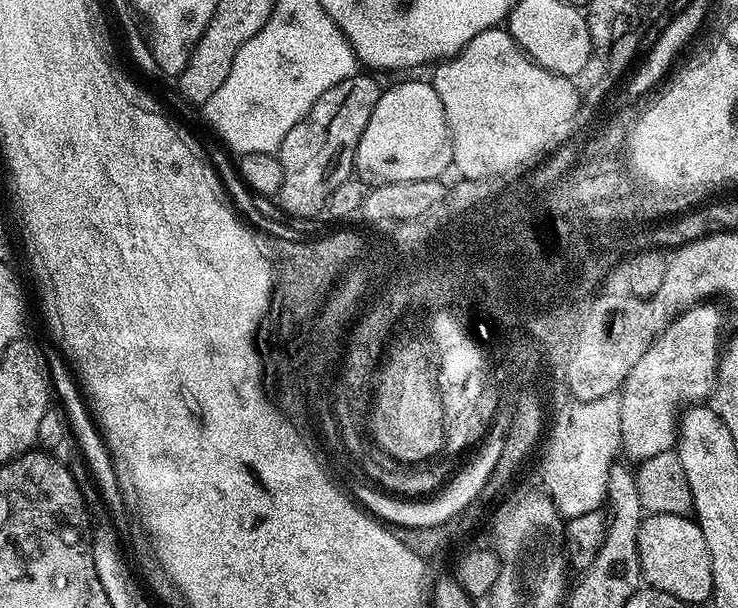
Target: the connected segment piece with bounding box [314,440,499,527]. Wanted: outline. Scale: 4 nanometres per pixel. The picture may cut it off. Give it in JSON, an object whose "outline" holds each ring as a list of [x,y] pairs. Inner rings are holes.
{"outline":[[[486,440],[478,454],[458,474],[453,473],[437,493],[429,498],[418,499],[397,497],[374,487],[369,481],[366,481],[362,465],[354,458],[349,460],[336,460],[336,456],[316,456],[314,458],[315,461],[319,459],[328,460],[328,472],[323,472],[322,475],[332,484],[334,490],[338,491],[338,494],[346,498],[350,498],[351,494],[358,498],[360,495],[364,496],[363,507],[378,520],[389,525],[420,527],[447,524],[466,509],[472,500],[478,498],[483,493],[482,490],[488,480],[490,482],[493,477],[499,459],[499,449],[491,441]]]}

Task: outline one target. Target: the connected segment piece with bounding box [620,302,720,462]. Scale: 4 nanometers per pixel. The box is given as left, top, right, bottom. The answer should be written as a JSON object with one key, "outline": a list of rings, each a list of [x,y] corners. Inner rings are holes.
{"outline":[[[705,302],[676,316],[630,370],[628,391],[620,403],[620,447],[633,462],[673,451],[678,439],[676,396],[683,392],[700,396],[709,391],[709,377],[715,373],[718,359],[716,338],[720,334],[720,312],[712,307],[716,306]]]}

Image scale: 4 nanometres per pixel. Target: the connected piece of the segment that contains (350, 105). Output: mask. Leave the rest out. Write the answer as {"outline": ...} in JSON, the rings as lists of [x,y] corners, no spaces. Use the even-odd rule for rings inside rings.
{"outline":[[[364,75],[368,76],[348,76],[330,86],[330,90],[320,95],[318,102],[314,102],[312,109],[280,143],[282,184],[278,201],[286,211],[296,216],[324,212],[334,192],[353,175],[362,130],[366,130],[366,122],[370,122],[370,114],[374,114],[374,106],[382,91],[382,84],[372,77],[375,75]]]}

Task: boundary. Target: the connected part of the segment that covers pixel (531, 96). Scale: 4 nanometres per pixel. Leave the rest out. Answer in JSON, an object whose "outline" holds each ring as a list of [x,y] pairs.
{"outline":[[[503,27],[487,28],[482,34],[478,34],[474,39],[466,45],[461,52],[457,52],[455,56],[437,63],[435,65],[436,73],[430,77],[432,89],[438,94],[438,98],[444,107],[446,114],[446,122],[448,123],[448,132],[452,136],[452,162],[455,171],[460,171],[460,176],[465,181],[480,181],[485,178],[486,174],[507,173],[516,171],[522,164],[528,164],[529,160],[535,160],[540,152],[544,152],[546,146],[550,144],[556,128],[566,120],[566,112],[576,112],[572,106],[568,106],[566,102],[566,92],[570,86],[562,86],[562,82],[558,82],[559,73],[552,72],[549,68],[544,68],[543,65],[537,64],[519,44],[515,38]]]}

